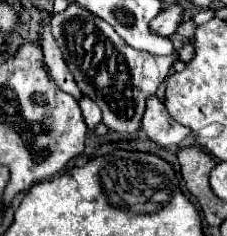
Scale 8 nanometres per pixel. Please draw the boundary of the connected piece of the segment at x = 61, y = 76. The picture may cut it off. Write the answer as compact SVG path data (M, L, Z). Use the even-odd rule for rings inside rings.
M49 19L43 21L43 31L41 31L41 37L43 37L43 53L45 53L45 65L47 65L47 71L51 75L51 79L55 81L55 85L69 93L71 97L75 97L75 101L81 99L81 91L79 87L75 85L73 81L73 75L69 73L65 61L63 61L63 55L61 51L55 47L55 39L51 35L51 29L49 29Z

